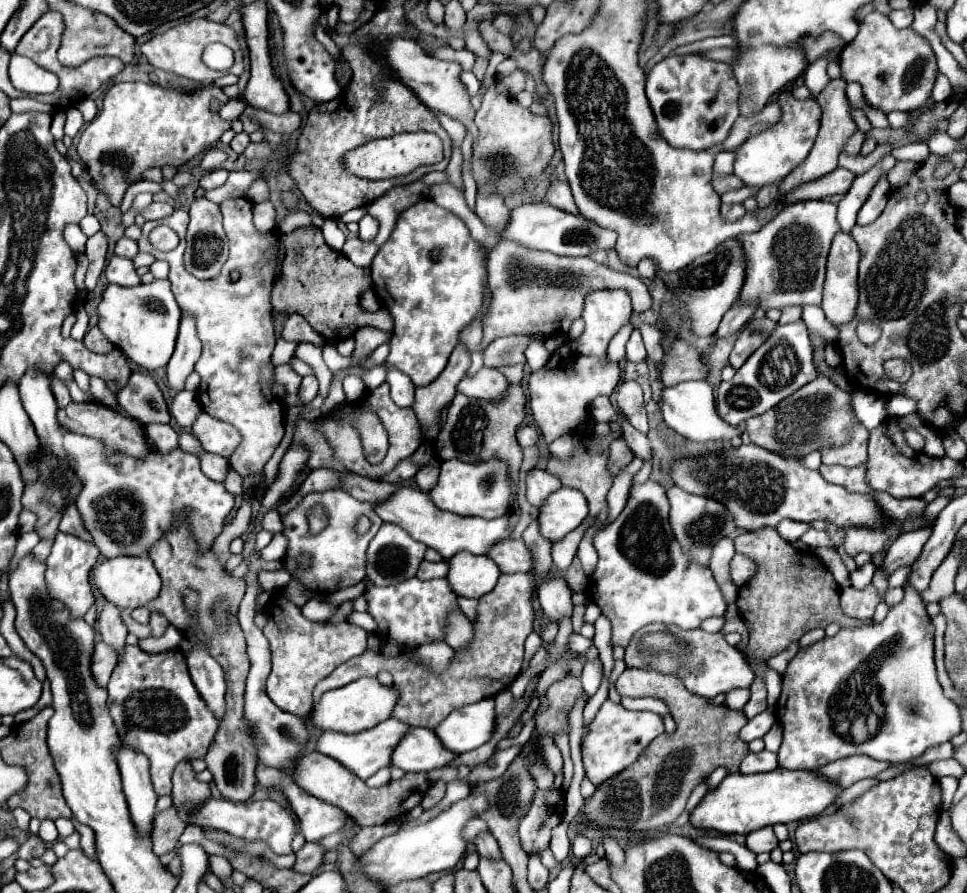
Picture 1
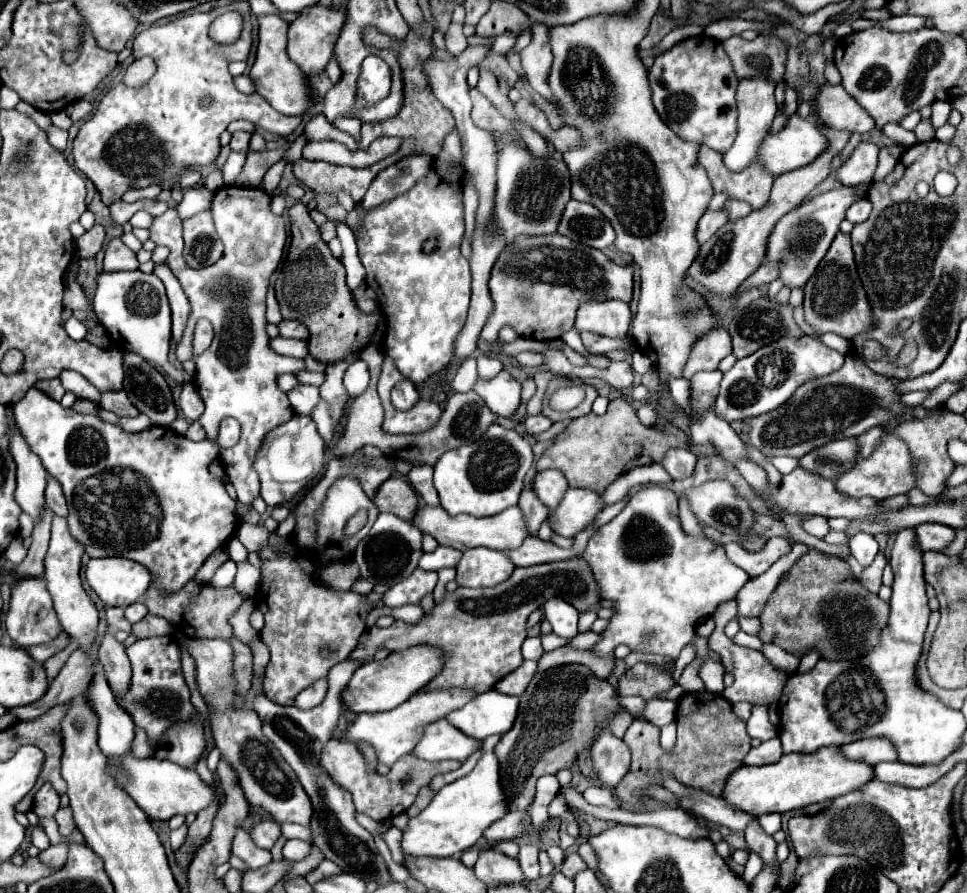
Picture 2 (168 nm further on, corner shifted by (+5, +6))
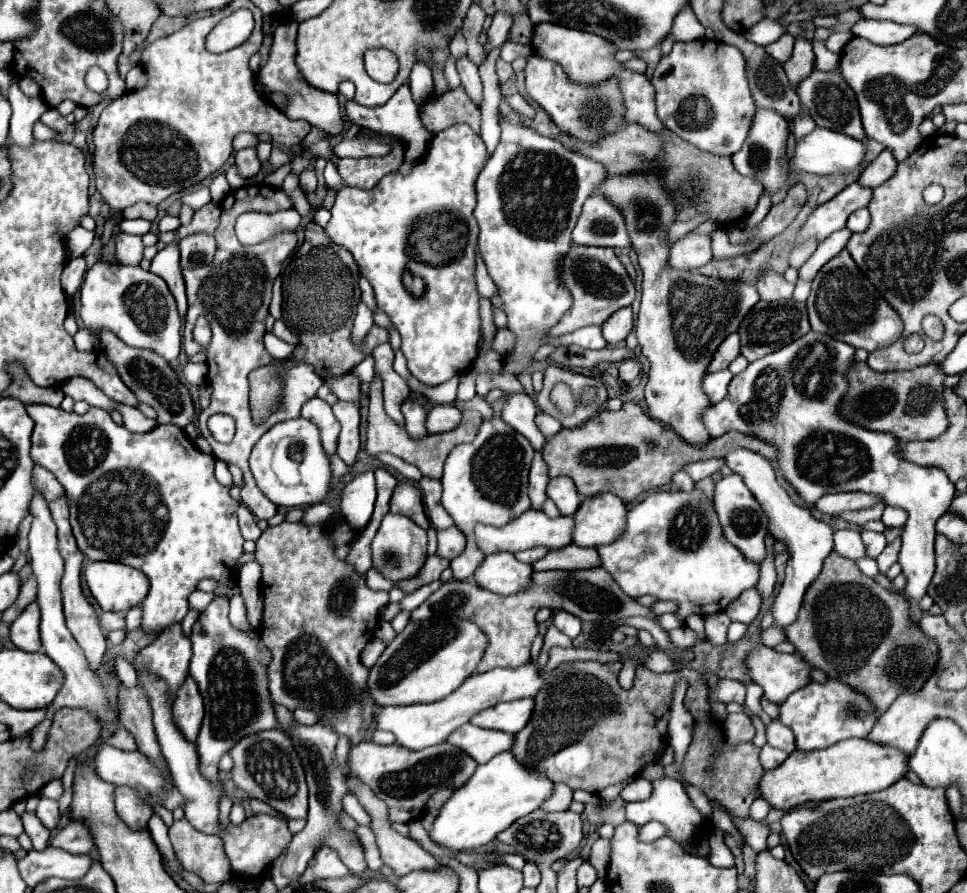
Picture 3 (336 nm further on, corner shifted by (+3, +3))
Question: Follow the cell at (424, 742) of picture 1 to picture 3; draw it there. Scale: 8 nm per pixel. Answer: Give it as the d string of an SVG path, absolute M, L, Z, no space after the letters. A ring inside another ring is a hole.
M462 724L446 738L446 742L454 744L456 748L462 748L462 752L470 754L470 758L478 764L484 764L494 754L510 750L514 736L498 730L484 730L472 724Z

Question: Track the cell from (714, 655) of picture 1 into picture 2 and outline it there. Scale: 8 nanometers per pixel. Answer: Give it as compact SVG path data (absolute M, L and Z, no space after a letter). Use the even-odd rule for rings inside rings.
M726 601L724 605L720 605L720 609L716 609L714 613L714 621L716 621L716 629L708 639L710 649L714 649L716 653L720 653L722 657L722 665L728 673L734 675L734 685L728 687L724 691L724 697L730 703L738 703L738 701L748 701L750 705L770 705L776 703L780 699L780 693L788 681L788 673L774 667L764 655L762 651L754 651L754 649L746 649L746 647L738 647L732 639L728 639L724 635L724 627L730 619L736 617L736 601Z

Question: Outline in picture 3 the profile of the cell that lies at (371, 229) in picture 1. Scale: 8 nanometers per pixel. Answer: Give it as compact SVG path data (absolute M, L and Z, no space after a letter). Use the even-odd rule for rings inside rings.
M328 161L324 170L324 177L326 180L327 187L339 191L345 186L345 183L341 179L336 167L332 161Z

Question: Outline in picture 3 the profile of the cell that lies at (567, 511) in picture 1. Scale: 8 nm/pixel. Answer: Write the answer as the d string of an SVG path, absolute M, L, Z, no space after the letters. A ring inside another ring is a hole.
M596 494L582 500L574 514L572 542L580 546L600 546L614 542L626 522L626 504L614 494Z

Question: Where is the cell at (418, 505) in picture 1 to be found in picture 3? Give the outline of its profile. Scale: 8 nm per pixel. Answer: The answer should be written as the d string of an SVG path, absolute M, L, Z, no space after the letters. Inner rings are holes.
M526 510L522 516L514 518L510 524L496 528L496 526L484 526L478 524L478 528L474 528L474 536L476 536L476 546L478 550L482 550L484 554L492 554L492 552L520 552L520 550L528 550L534 546L548 546L548 548L562 548L566 544L570 544L570 532L572 532L574 520L572 516L558 516L558 518L548 518L544 512L534 512L534 510ZM480 546L500 546L500 548L480 548Z

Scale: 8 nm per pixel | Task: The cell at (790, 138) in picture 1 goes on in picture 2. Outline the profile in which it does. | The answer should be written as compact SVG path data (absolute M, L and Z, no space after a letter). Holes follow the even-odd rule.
M792 115L786 123L786 127L778 133L778 135L768 135L764 145L760 145L760 153L756 157L756 161L760 161L772 175L782 175L800 167L810 165L816 157L820 157L824 151L828 149L828 139L824 137L824 133L818 129L816 121L812 117L802 119L796 115Z

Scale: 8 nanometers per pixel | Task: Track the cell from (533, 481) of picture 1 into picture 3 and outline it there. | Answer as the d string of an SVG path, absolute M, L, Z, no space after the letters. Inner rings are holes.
M558 476L558 478L550 478L548 488L546 488L546 496L550 500L554 500L554 504L558 506L558 510L562 512L562 516L572 516L580 504L576 486L570 478L566 476Z

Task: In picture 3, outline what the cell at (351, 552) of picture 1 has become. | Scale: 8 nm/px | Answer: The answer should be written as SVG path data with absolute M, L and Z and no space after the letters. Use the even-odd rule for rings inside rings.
M358 474L352 482L342 488L340 494L340 514L352 530L362 530L370 522L376 500L374 474Z

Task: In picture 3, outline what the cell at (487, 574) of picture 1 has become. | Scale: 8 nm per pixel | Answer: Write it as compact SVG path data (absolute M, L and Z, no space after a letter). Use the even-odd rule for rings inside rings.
M510 552L488 554L474 572L474 580L480 588L494 594L514 594L530 584L532 566L518 562Z

